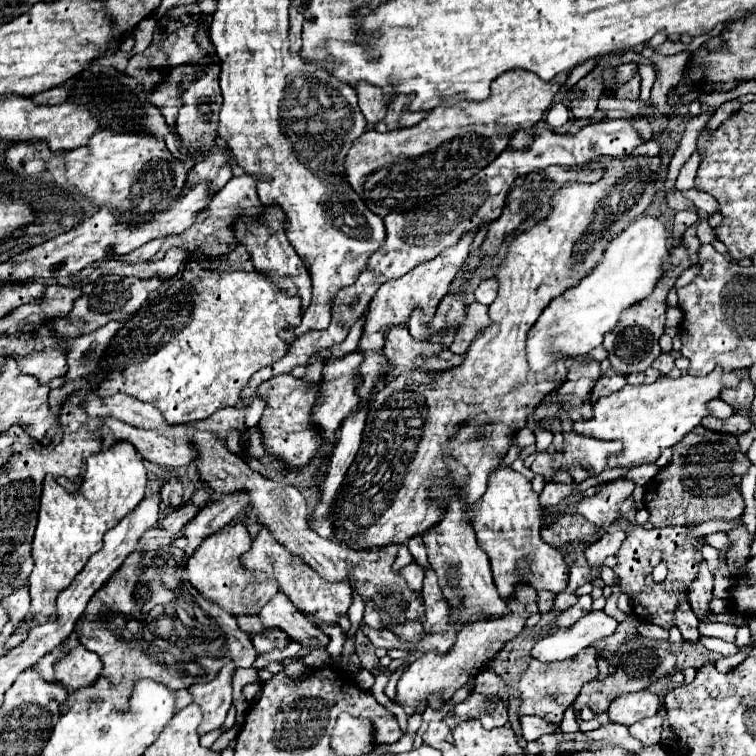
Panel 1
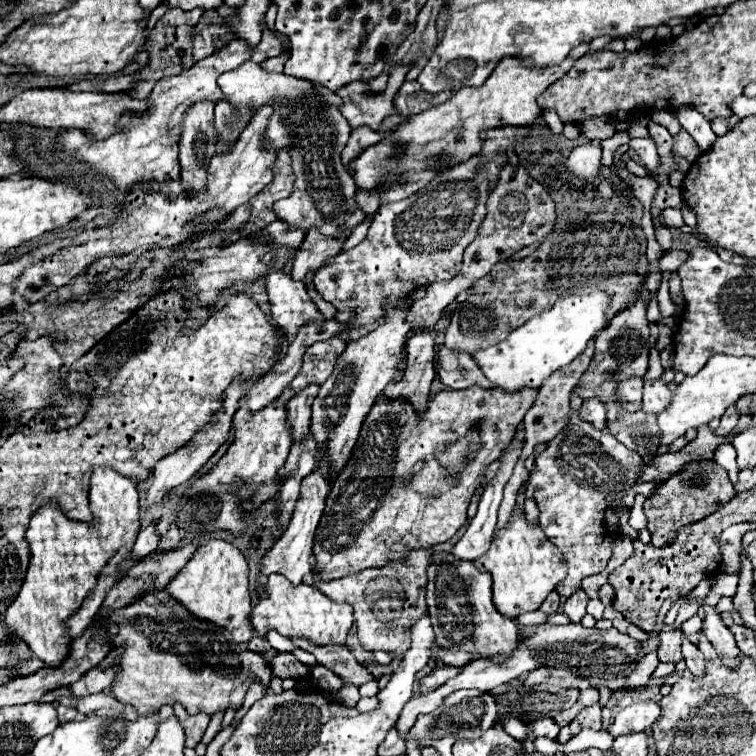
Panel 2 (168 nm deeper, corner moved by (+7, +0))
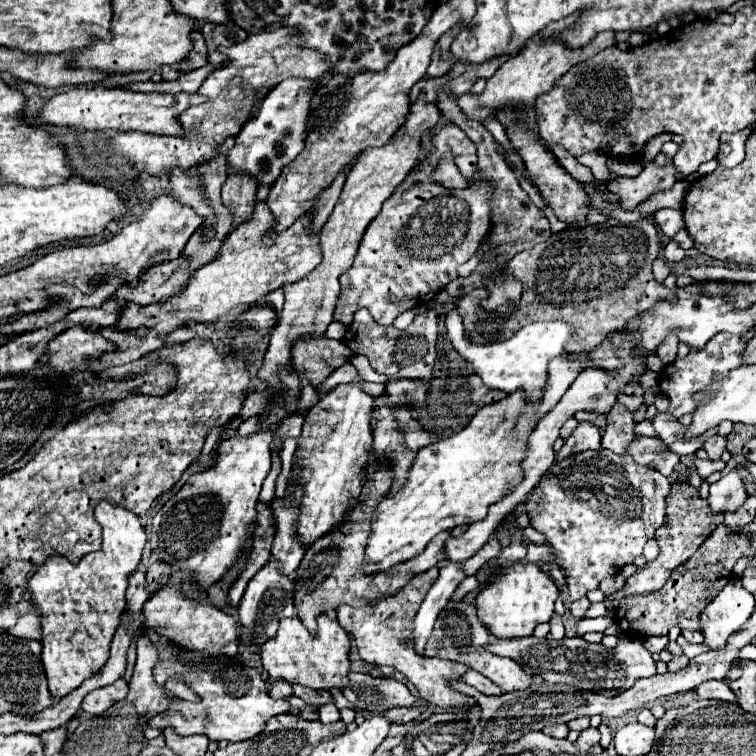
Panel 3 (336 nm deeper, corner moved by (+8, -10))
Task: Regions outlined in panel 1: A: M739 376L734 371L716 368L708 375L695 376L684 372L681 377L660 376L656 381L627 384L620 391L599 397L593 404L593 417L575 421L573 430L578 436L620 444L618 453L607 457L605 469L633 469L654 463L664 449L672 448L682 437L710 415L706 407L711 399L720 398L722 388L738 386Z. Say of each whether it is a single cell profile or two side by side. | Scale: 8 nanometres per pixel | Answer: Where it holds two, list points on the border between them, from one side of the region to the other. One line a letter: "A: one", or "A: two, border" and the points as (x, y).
A: one

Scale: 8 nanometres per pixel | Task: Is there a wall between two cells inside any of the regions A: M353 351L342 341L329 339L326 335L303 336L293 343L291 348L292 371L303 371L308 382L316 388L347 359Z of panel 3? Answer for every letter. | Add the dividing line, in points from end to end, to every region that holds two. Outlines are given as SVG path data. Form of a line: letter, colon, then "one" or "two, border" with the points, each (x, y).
A: one

